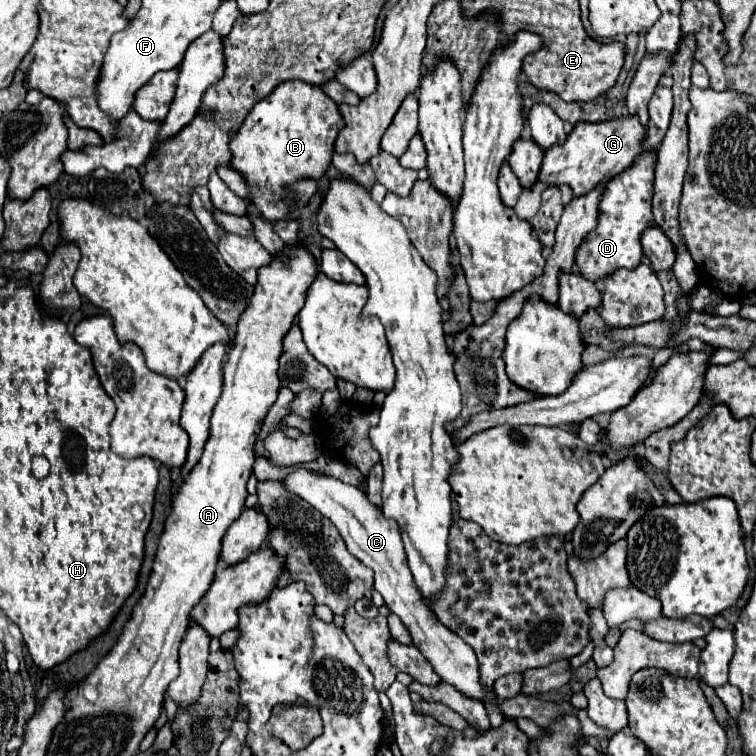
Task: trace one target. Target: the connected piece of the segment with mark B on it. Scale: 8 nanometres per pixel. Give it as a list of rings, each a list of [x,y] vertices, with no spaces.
[[[287,81],[281,83],[269,97],[263,97],[243,119],[243,125],[237,129],[233,139],[229,141],[231,163],[237,173],[241,173],[243,181],[249,189],[249,203],[259,209],[259,213],[269,221],[281,219],[299,219],[303,207],[315,193],[315,181],[327,171],[333,155],[333,143],[339,129],[345,127],[345,121],[321,87],[307,85],[303,81]]]

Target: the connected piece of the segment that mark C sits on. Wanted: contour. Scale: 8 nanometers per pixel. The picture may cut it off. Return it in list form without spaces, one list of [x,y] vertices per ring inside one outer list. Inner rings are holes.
[[[295,469],[289,471],[281,479],[281,483],[289,493],[299,495],[319,513],[323,513],[345,539],[349,553],[375,571],[375,589],[383,595],[385,605],[403,621],[403,625],[413,637],[415,647],[431,663],[433,671],[445,683],[457,687],[469,697],[483,701],[487,689],[479,685],[479,665],[475,661],[473,649],[461,637],[457,637],[453,631],[441,625],[437,617],[433,617],[433,613],[429,613],[429,609],[421,605],[421,593],[413,589],[413,577],[409,573],[409,565],[405,565],[405,549],[401,545],[397,523],[393,519],[387,519],[381,513],[381,509],[365,497],[361,489],[347,485],[335,477],[323,477],[307,469]]]

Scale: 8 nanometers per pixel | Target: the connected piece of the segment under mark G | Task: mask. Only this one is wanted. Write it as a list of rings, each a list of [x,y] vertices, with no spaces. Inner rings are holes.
[[[615,117],[601,123],[577,123],[561,147],[549,147],[543,157],[539,181],[547,185],[569,185],[573,193],[585,195],[593,191],[603,179],[611,179],[629,169],[645,151],[645,127],[637,117]]]

